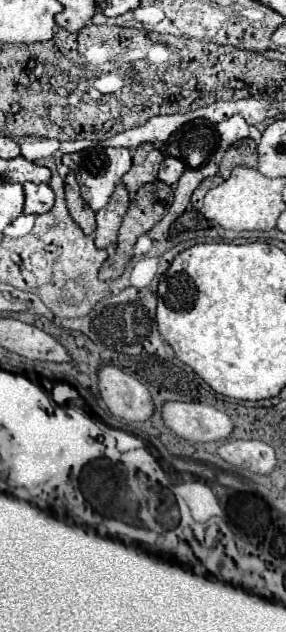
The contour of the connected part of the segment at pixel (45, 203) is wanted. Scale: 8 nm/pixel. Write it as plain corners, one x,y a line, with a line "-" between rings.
24,182
24,214
44,214
54,206
54,192
48,184

